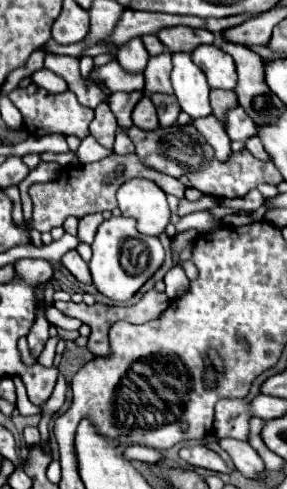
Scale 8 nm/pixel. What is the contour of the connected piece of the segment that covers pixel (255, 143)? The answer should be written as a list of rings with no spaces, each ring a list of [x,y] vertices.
[[[253,135],[251,139],[247,139],[247,141],[245,141],[245,147],[247,147],[247,149],[251,151],[251,155],[257,157],[259,161],[269,161],[269,159],[271,159],[271,155],[265,151],[259,135]]]

